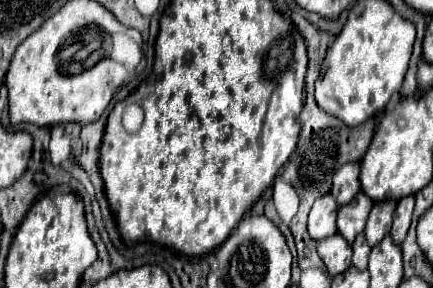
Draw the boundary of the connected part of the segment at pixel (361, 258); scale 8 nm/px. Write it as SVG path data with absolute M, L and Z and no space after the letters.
M360 233L358 237L356 237L356 241L352 243L352 249L354 249L354 267L358 267L358 269L366 269L368 267L368 253L370 253L370 247L368 247L368 243L366 243L366 237L364 237L364 233Z

